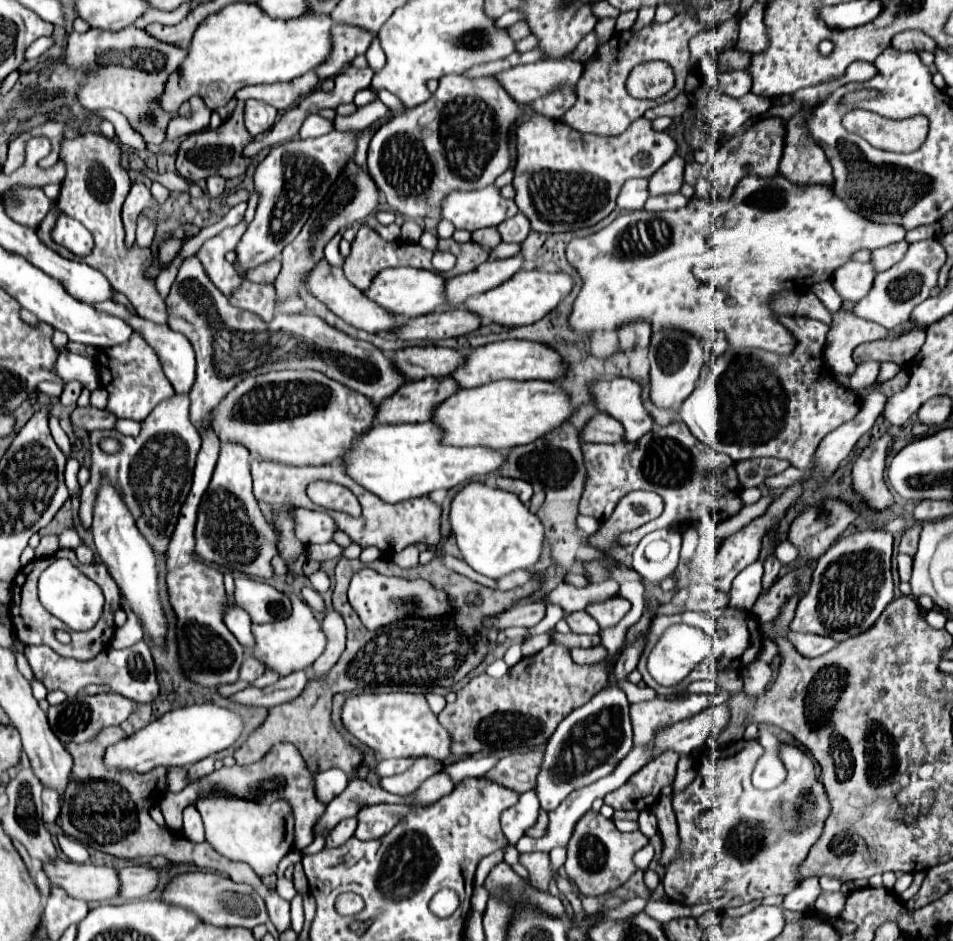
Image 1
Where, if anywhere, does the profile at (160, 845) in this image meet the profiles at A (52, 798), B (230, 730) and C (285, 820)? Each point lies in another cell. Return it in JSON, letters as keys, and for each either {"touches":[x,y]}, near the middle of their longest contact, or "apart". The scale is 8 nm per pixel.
{"A":{"touches":[60,808]},"B":{"touches":[123,768]},"C":{"touches":[235,860]}}

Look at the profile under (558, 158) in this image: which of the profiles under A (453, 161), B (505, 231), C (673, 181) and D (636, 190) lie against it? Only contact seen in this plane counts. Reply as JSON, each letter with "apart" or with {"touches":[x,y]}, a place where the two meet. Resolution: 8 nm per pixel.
{"A":{"touches":[514,158]},"B":{"touches":[527,219]},"C":{"touches":[661,166]},"D":{"touches":[631,178]}}

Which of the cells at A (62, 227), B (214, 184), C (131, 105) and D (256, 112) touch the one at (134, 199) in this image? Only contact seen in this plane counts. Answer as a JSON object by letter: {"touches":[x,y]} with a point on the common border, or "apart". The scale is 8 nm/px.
{"A":"apart","B":"apart","C":"apart","D":"apart"}

